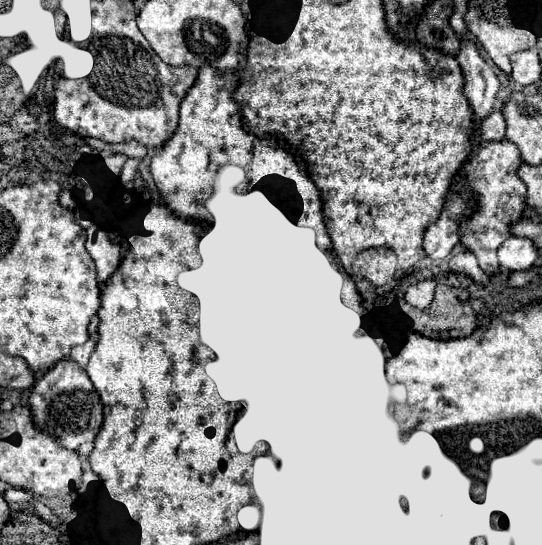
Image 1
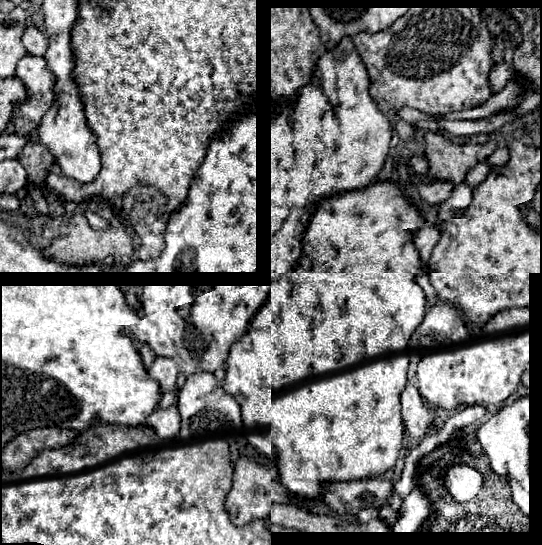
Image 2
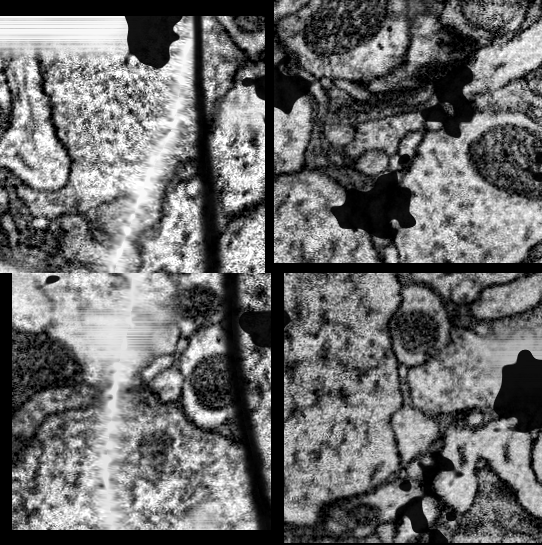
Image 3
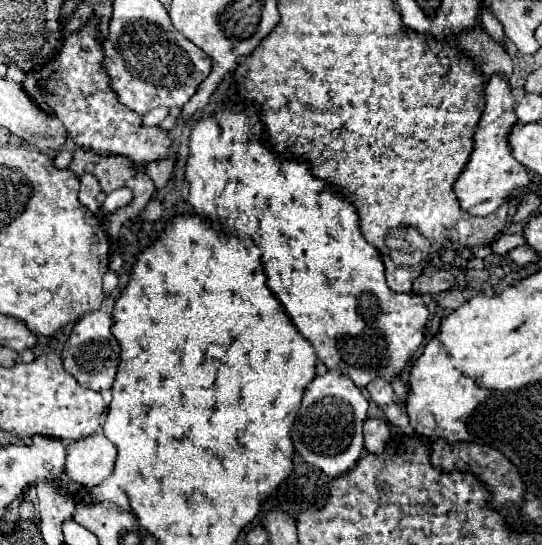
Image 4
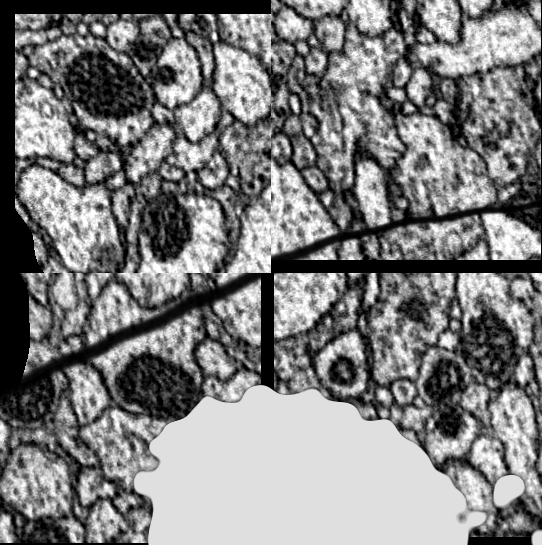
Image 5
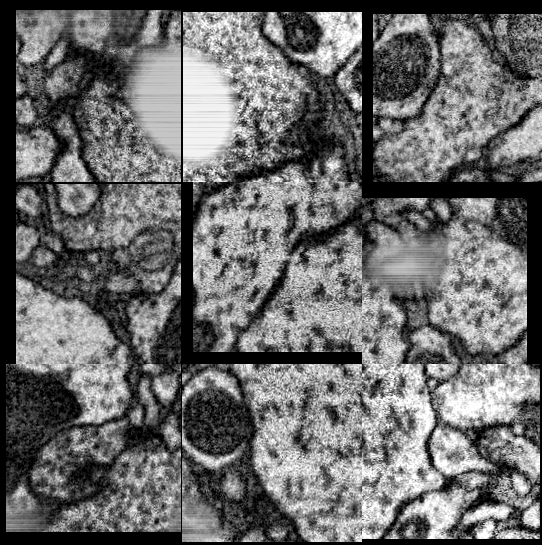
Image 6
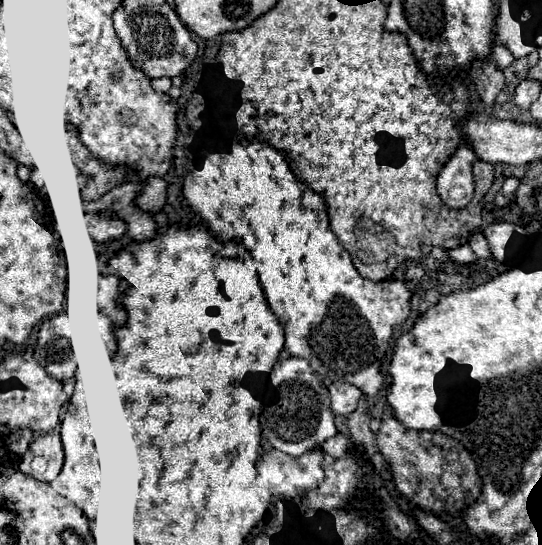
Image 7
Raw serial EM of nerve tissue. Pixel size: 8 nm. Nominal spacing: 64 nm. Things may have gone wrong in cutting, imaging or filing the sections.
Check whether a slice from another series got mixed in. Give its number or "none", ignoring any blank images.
5

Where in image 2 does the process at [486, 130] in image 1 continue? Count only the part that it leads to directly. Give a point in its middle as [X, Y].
[34, 43]

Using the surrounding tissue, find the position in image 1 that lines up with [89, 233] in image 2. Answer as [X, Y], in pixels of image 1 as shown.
[427, 302]

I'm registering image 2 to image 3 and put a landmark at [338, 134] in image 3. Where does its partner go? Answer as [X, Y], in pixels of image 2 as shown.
[413, 159]

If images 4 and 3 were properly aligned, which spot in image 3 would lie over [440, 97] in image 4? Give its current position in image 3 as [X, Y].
[86, 68]

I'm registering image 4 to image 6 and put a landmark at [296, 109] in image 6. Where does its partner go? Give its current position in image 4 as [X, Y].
[247, 97]

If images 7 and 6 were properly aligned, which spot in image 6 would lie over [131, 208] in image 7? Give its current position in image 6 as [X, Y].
[379, 249]

